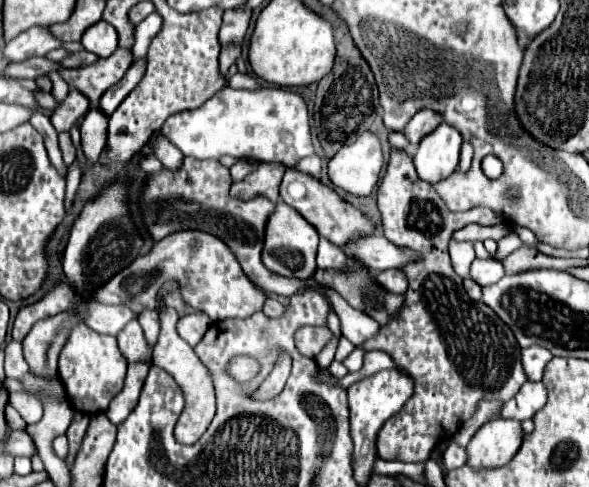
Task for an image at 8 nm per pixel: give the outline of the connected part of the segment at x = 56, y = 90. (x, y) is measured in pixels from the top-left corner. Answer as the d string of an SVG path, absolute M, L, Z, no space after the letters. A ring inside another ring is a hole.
M53 70L53 74L49 74L49 78L51 78L51 82L53 82L53 90L51 90L51 94L53 94L57 100L65 100L65 96L67 96L67 92L69 92L67 82L59 76L57 70Z

